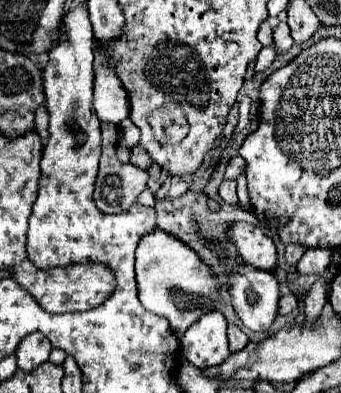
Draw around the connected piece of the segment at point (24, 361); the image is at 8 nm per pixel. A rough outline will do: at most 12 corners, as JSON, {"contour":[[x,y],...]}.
{"contour":[[42,333],[26,335],[16,359],[22,371],[34,371],[50,357]]}

